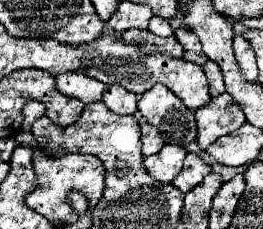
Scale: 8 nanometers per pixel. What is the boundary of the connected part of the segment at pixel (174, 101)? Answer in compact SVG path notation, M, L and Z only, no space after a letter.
M157 84L139 100L141 116L155 126L167 144L189 146L197 138L195 112L189 110L167 86Z

